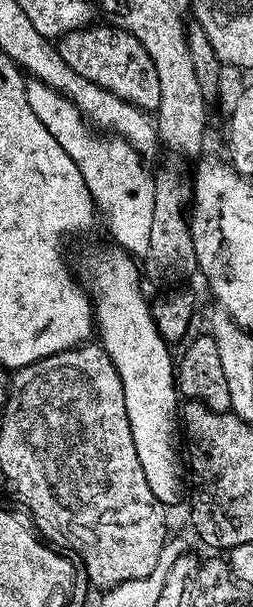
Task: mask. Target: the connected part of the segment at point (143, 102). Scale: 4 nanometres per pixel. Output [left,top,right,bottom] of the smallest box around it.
[56,23,160,110]

